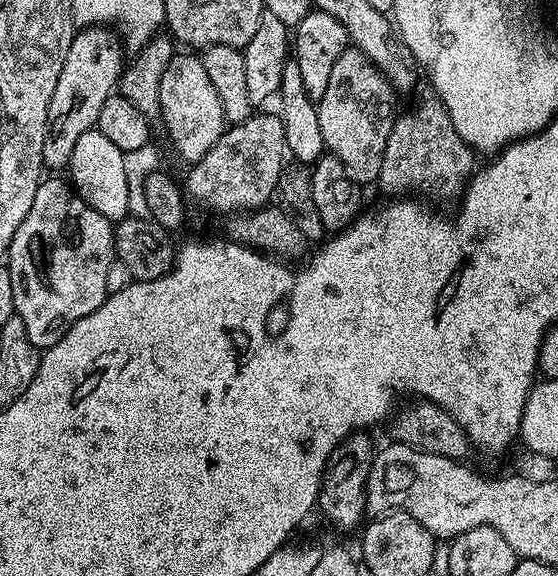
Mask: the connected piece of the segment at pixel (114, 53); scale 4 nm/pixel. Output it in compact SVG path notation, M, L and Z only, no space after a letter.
M105 26L78 29L71 40L71 48L67 48L67 60L63 60L63 69L55 84L55 96L51 96L49 135L43 144L43 160L48 169L53 169L50 171L57 172L60 166L61 169L68 167L79 136L96 127L103 104L118 89L123 73L123 42L112 32Z

